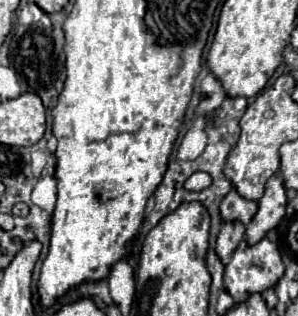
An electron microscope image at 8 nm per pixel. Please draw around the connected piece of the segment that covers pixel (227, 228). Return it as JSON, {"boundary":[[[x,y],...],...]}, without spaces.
{"boundary":[[[224,223],[220,229],[220,235],[216,239],[216,255],[220,257],[220,261],[226,265],[232,257],[232,253],[236,251],[236,247],[240,245],[244,237],[244,225],[242,223]]]}

